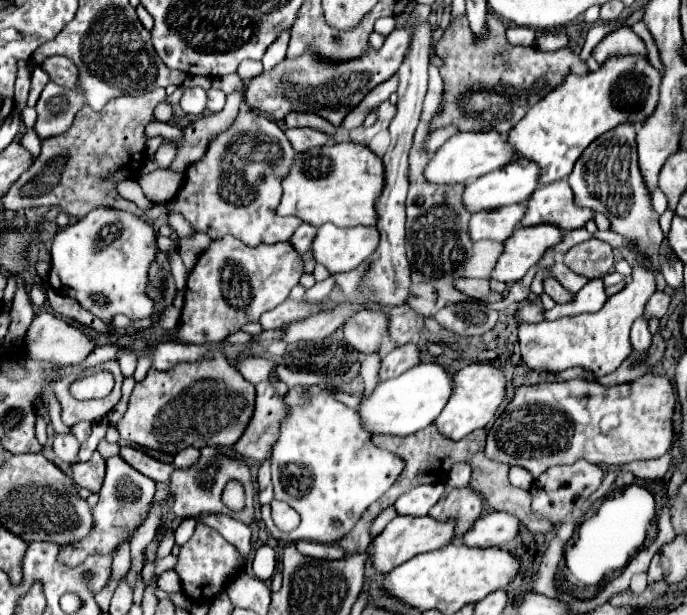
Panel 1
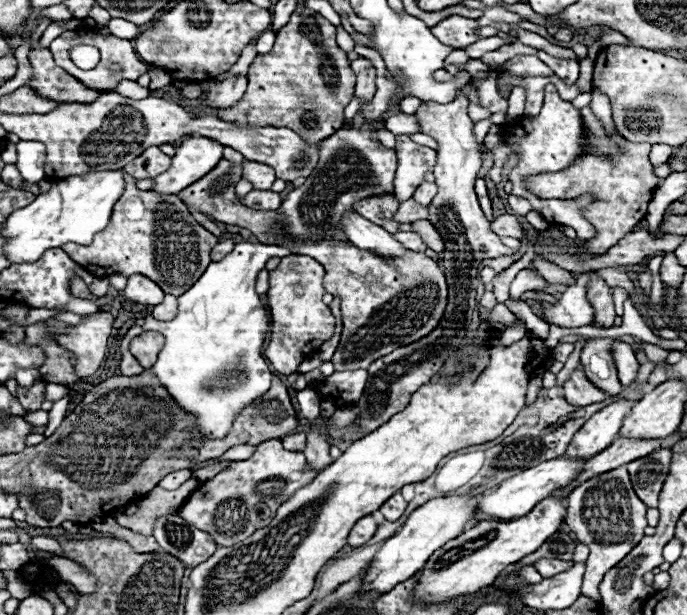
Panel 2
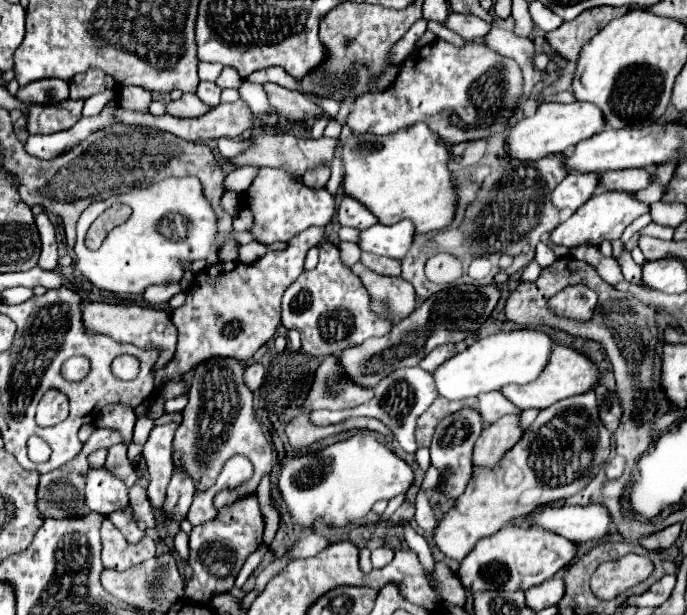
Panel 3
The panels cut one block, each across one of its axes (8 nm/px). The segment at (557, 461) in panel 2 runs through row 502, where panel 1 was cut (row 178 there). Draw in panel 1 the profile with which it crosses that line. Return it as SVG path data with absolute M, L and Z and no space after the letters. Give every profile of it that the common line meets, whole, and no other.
M516 158L516 160L512 160L512 164L506 164L504 168L498 168L496 172L488 172L486 176L480 176L478 180L466 184L464 194L462 194L462 204L468 212L476 214L482 210L498 210L508 204L524 202L536 190L538 174L540 174L538 164L524 160L524 158Z

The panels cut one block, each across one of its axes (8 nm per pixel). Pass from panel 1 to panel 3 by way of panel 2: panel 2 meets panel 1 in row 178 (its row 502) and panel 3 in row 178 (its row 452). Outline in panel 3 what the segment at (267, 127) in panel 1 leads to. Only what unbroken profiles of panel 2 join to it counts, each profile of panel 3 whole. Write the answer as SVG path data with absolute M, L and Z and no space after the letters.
M260 168L250 188L242 192L240 206L252 212L254 226L248 232L254 236L256 242L264 246L270 246L272 242L278 240L288 242L296 234L312 226L326 226L336 212L334 196L326 188L320 190L308 188L302 182L302 178L292 176L282 168Z

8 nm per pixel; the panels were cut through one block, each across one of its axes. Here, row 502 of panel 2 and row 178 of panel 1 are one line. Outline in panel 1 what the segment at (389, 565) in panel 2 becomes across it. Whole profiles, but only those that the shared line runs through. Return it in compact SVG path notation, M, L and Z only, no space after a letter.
M458 132L450 136L444 146L430 158L430 162L424 168L424 178L432 184L460 184L460 182L472 182L496 168L502 168L514 158L512 148L508 142L496 132Z

